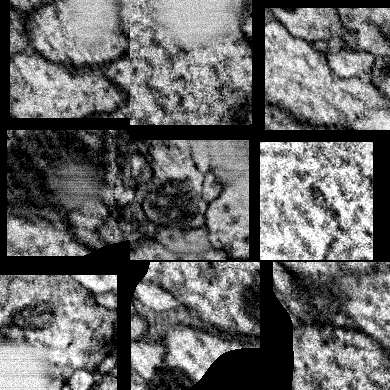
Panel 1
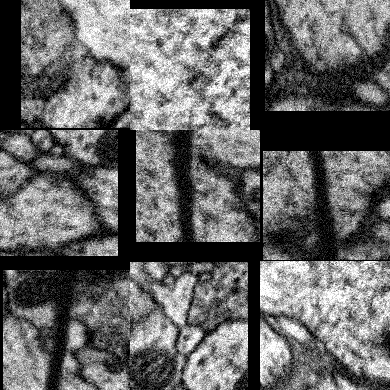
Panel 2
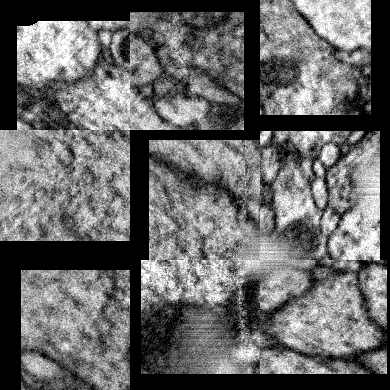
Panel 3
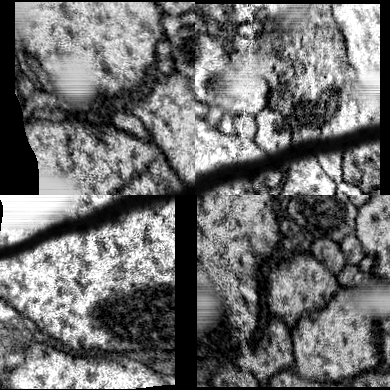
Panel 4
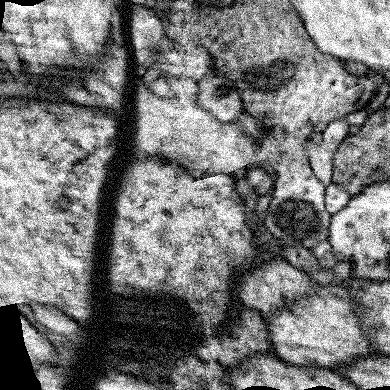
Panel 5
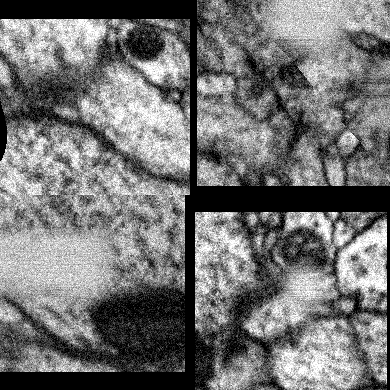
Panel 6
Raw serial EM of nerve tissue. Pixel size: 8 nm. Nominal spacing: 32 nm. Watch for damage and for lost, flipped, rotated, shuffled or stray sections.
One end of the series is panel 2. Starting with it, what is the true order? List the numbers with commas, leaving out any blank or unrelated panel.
2, 4, 5, 6, 1, 3

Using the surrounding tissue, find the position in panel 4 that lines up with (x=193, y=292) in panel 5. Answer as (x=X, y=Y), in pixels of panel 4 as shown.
(x=221, y=283)

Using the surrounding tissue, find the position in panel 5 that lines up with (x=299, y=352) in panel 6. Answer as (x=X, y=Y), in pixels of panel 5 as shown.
(x=294, y=318)

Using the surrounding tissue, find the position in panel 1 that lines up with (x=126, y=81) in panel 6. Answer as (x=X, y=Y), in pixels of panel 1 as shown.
(x=271, y=35)

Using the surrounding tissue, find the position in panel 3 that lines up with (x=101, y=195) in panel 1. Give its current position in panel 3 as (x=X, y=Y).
(x=234, y=356)

